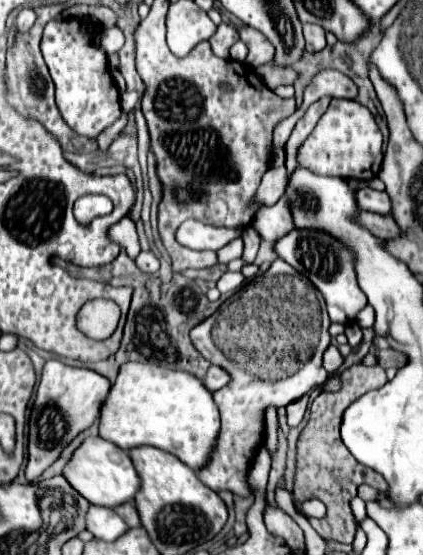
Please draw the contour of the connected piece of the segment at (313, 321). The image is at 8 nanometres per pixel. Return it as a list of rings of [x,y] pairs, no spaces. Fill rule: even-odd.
[[[281,262],[281,266],[271,266],[265,274],[251,280],[239,292],[239,300],[229,298],[229,302],[225,304],[225,310],[221,308],[219,314],[209,316],[207,320],[203,320],[201,324],[197,324],[191,330],[191,342],[195,344],[199,354],[205,360],[209,360],[211,364],[221,366],[231,376],[231,384],[227,384],[219,392],[213,392],[213,400],[221,412],[221,430],[219,430],[219,440],[217,440],[215,452],[211,452],[211,464],[207,464],[207,468],[203,468],[203,472],[197,472],[199,480],[205,486],[209,486],[215,492],[229,490],[235,496],[253,494],[251,486],[247,482],[247,472],[249,472],[255,452],[259,450],[259,446],[265,440],[265,410],[271,406],[275,406],[275,408],[287,406],[287,404],[299,400],[311,388],[321,386],[327,380],[329,374],[323,368],[321,358],[331,342],[329,324],[331,324],[329,316],[325,316],[325,310],[319,304],[317,288],[305,276],[301,276],[295,268]],[[257,300],[263,302],[263,306],[265,306],[261,310],[263,314],[259,314],[259,308],[255,310],[255,306],[251,306]],[[237,304],[245,304],[245,306],[241,310],[237,310]]]

